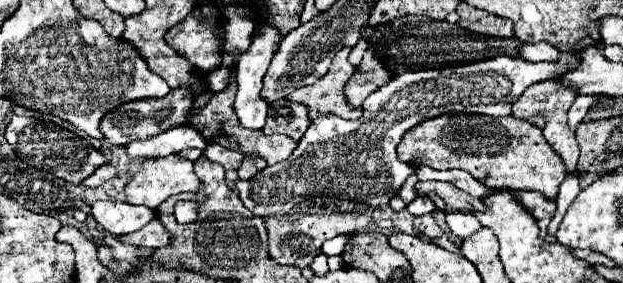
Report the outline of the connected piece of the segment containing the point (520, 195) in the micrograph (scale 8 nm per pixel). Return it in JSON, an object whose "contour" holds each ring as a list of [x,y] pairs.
{"contour":[[[514,192],[512,196],[520,202],[522,208],[526,208],[534,216],[534,220],[538,222],[538,228],[540,228],[540,238],[544,240],[546,228],[556,212],[556,202],[542,198],[542,194],[538,194],[538,192]]]}

